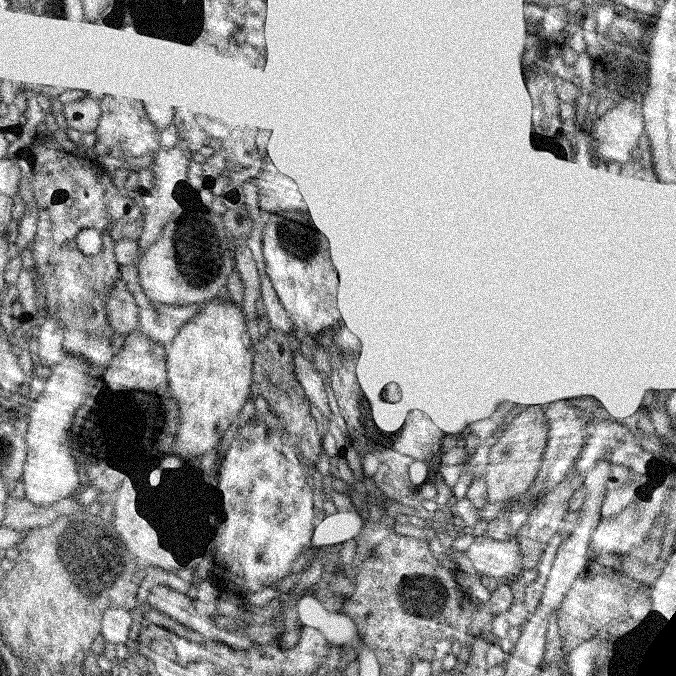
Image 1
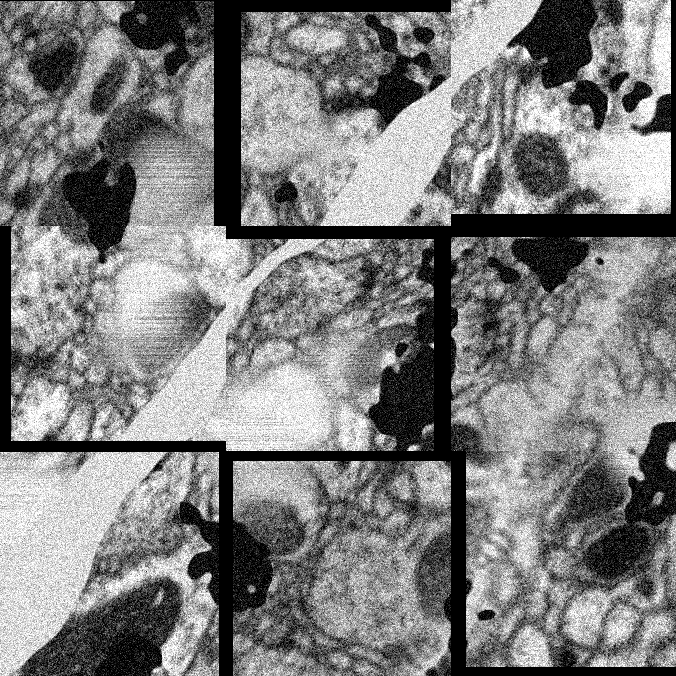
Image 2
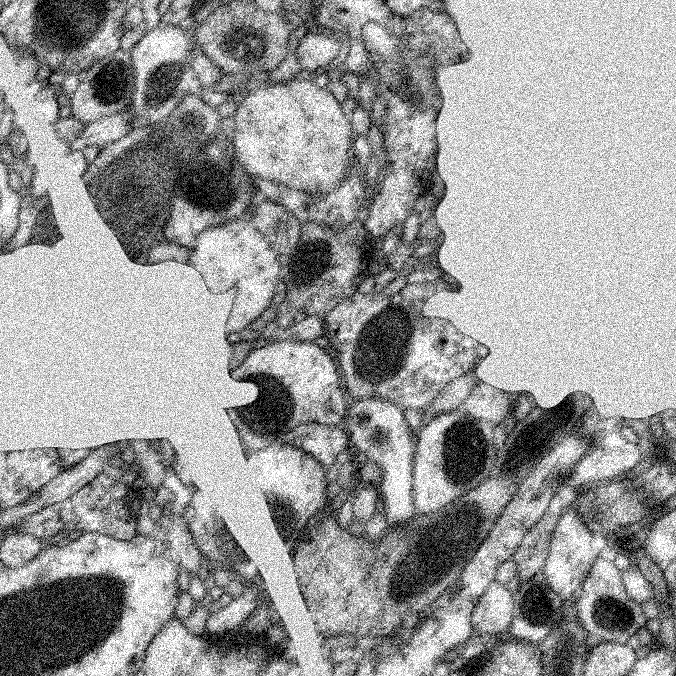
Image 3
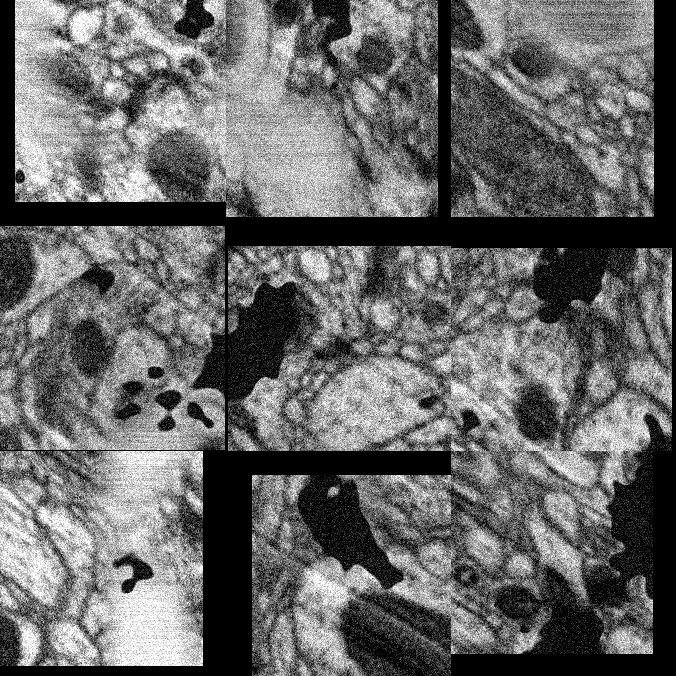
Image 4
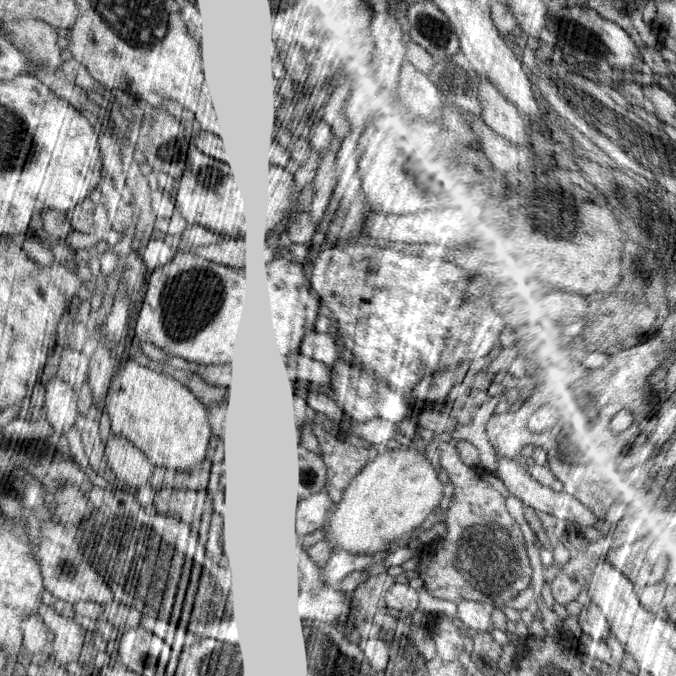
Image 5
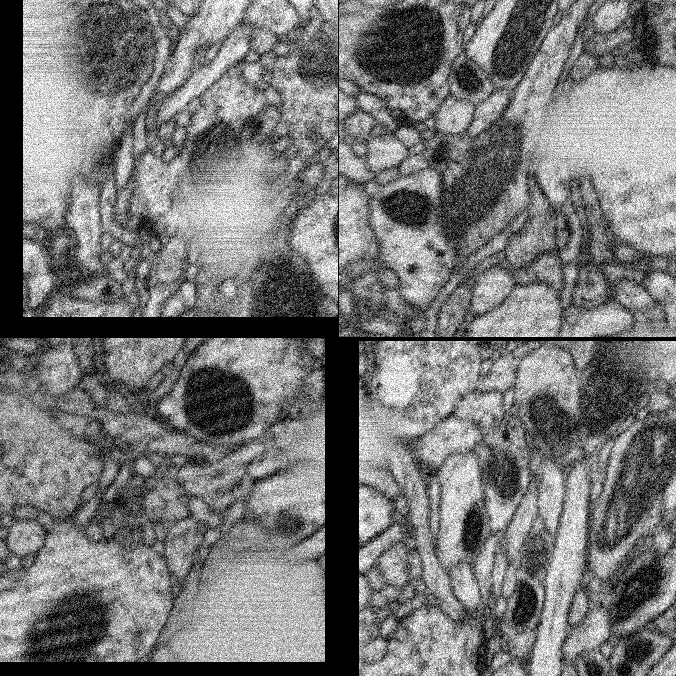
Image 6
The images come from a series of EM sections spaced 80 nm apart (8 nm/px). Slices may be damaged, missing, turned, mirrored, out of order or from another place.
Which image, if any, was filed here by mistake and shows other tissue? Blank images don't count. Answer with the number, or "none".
none

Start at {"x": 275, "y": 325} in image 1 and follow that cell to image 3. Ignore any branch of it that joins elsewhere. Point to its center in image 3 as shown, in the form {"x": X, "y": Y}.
{"x": 309, "y": 330}

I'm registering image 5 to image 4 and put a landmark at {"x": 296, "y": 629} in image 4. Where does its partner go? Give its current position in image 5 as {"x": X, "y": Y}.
{"x": 95, "y": 137}

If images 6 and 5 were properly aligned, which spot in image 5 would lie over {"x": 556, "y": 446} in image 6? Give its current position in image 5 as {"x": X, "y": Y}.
{"x": 539, "y": 175}

